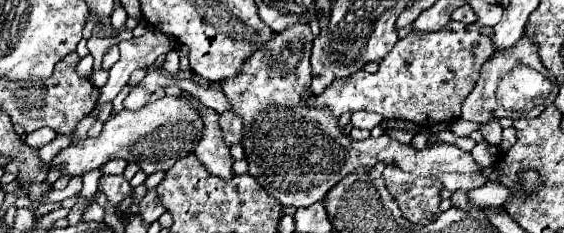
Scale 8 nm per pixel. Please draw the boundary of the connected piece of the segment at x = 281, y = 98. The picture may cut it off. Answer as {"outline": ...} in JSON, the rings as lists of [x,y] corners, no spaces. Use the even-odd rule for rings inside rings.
{"outline":[[[295,23],[287,27],[287,31],[273,33],[273,37],[267,41],[267,47],[261,47],[261,51],[255,51],[251,57],[245,59],[241,73],[223,81],[223,93],[227,101],[231,103],[231,109],[235,111],[235,115],[243,119],[241,145],[245,149],[245,159],[249,163],[249,175],[253,175],[271,197],[279,199],[281,205],[309,207],[311,203],[321,201],[335,183],[339,183],[345,175],[353,173],[357,167],[373,167],[379,161],[383,161],[385,165],[397,165],[401,171],[423,175],[423,177],[437,175],[437,173],[473,175],[479,171],[485,171],[491,181],[497,181],[499,173],[495,167],[477,165],[471,153],[459,149],[457,145],[435,143],[435,145],[427,145],[425,149],[417,151],[409,143],[403,145],[385,133],[379,139],[369,137],[365,141],[355,141],[349,137],[349,133],[341,131],[339,119],[331,115],[327,107],[307,107],[307,99],[313,95],[311,93],[311,65],[309,65],[311,45],[313,45],[313,33],[309,25]]]}

